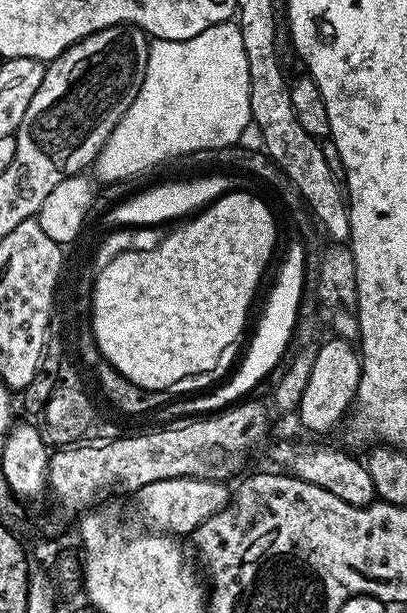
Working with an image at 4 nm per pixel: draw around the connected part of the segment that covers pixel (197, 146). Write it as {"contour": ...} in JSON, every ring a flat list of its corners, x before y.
{"contour":[[238,21,218,22,213,24,213,28,205,28,205,32,184,42,160,38,151,42,145,80,133,104,99,150,99,156,93,163,94,177,100,183,123,182,182,154,195,154,198,150,216,152,223,146,236,145,247,126,251,125,249,62]]}

